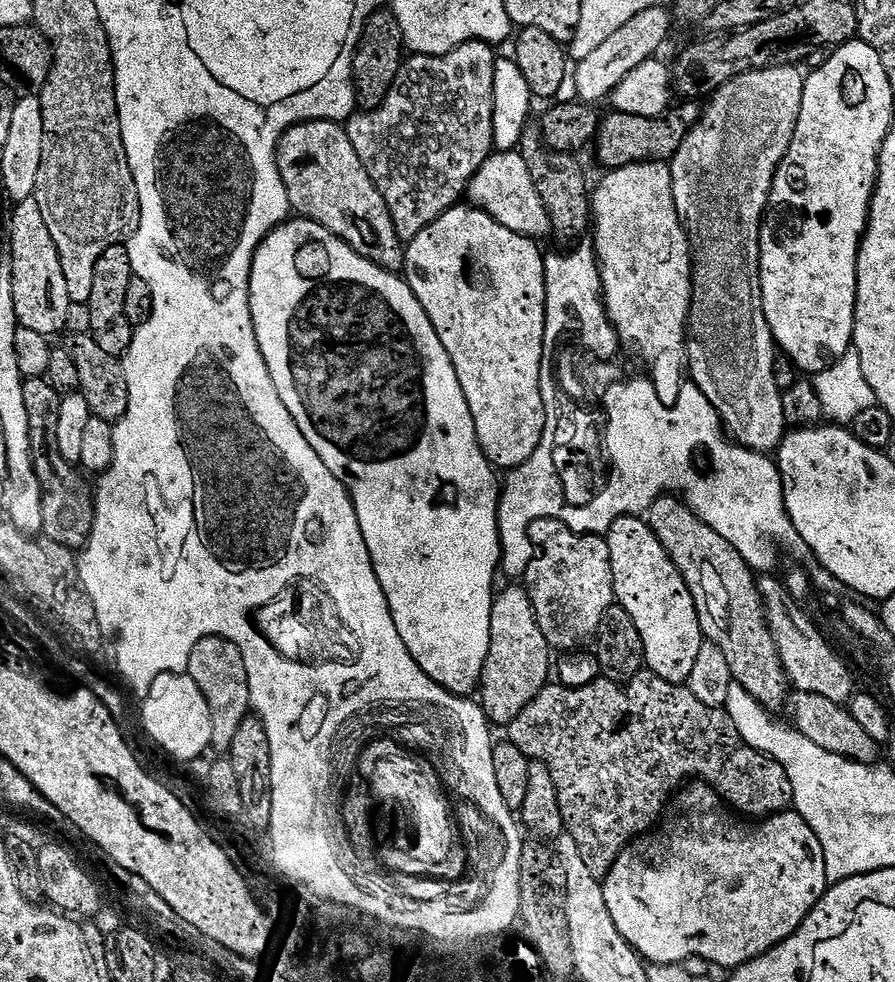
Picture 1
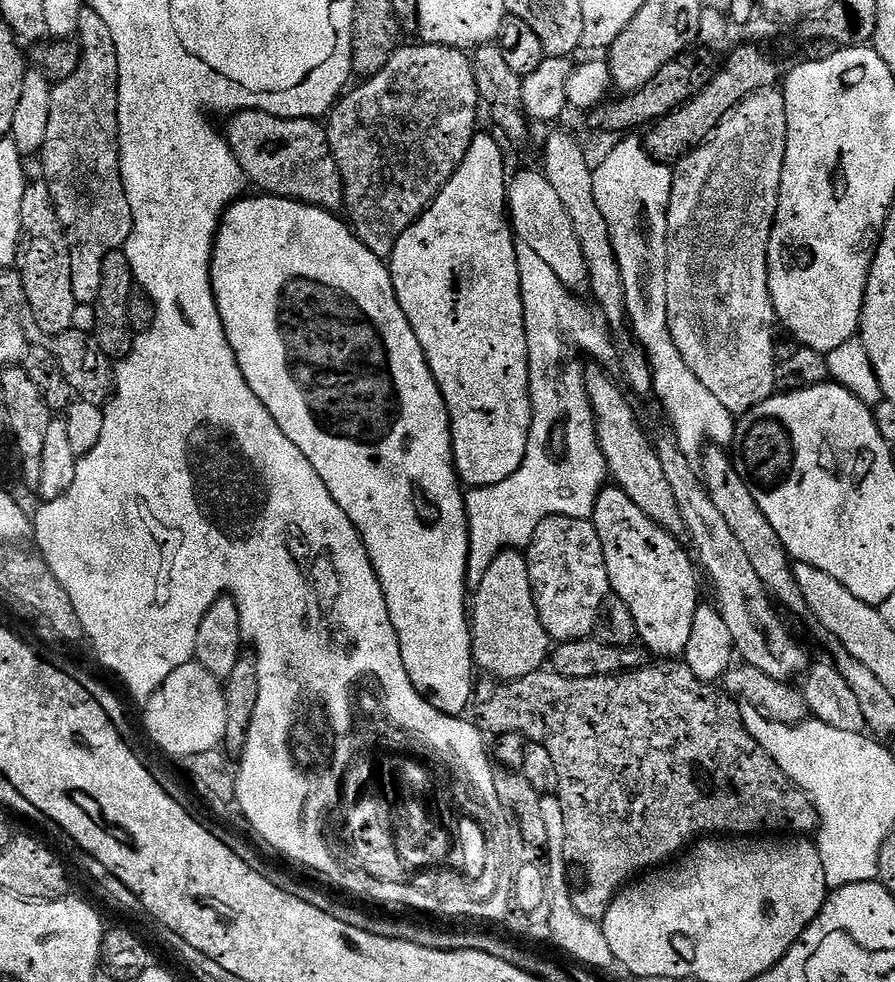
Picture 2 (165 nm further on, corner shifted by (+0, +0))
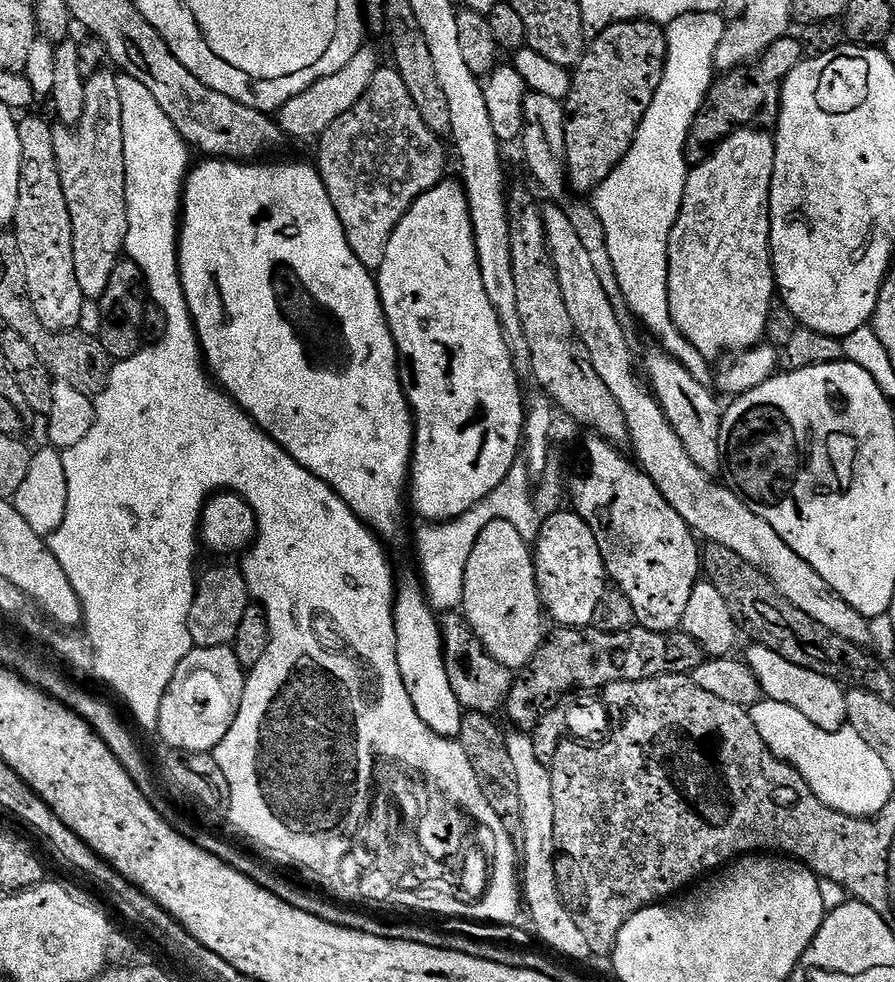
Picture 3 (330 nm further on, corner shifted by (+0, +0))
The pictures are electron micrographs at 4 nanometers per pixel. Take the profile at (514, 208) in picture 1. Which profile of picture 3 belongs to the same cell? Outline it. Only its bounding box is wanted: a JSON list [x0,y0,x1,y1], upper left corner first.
[542,202,872,646]

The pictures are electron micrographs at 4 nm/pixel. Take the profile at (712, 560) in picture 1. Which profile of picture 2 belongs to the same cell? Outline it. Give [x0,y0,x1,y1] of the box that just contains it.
[582,367,684,537]

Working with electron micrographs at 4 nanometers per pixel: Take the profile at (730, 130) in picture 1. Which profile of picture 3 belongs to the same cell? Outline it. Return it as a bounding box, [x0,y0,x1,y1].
[668,126,777,362]

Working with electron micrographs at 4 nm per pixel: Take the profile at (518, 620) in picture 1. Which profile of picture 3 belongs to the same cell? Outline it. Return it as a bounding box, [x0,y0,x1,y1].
[462,520,546,668]

